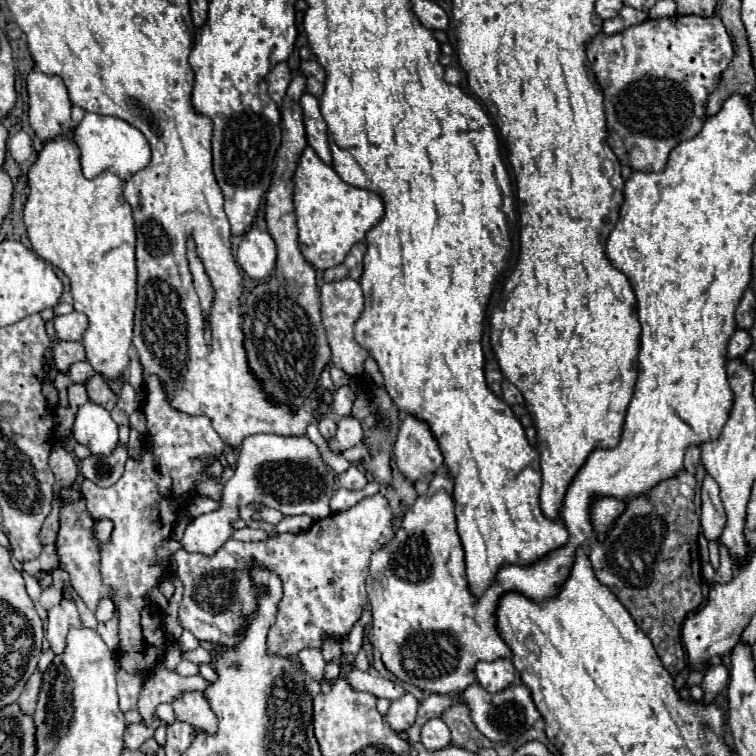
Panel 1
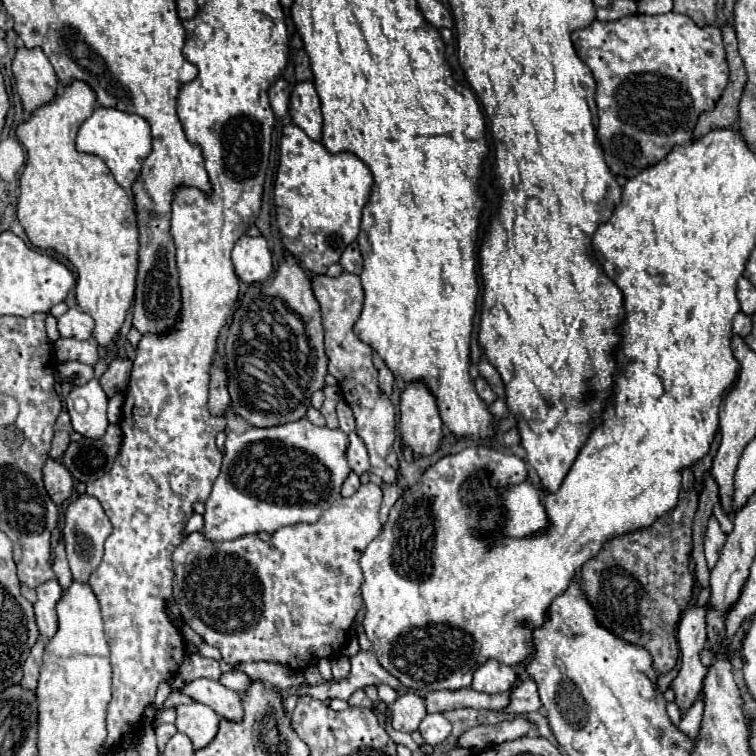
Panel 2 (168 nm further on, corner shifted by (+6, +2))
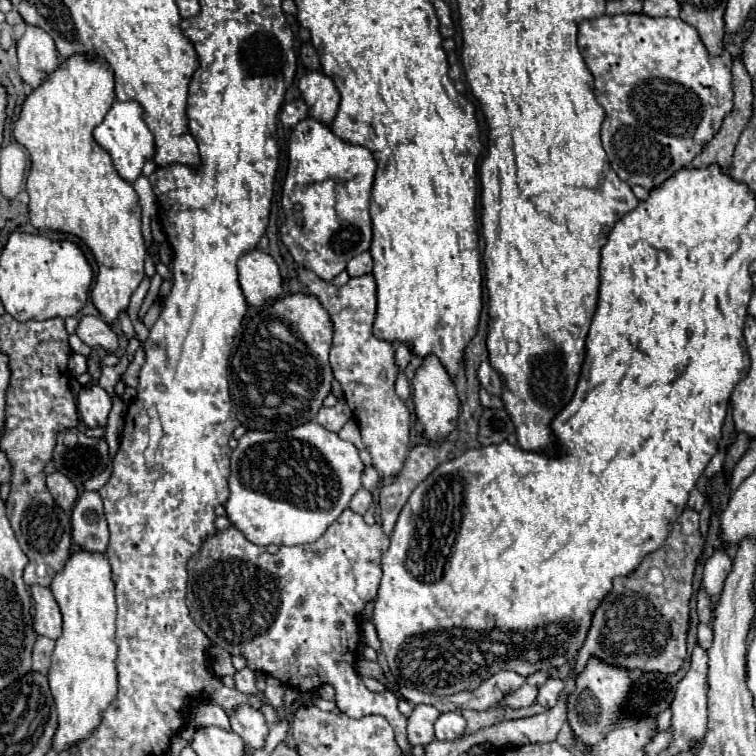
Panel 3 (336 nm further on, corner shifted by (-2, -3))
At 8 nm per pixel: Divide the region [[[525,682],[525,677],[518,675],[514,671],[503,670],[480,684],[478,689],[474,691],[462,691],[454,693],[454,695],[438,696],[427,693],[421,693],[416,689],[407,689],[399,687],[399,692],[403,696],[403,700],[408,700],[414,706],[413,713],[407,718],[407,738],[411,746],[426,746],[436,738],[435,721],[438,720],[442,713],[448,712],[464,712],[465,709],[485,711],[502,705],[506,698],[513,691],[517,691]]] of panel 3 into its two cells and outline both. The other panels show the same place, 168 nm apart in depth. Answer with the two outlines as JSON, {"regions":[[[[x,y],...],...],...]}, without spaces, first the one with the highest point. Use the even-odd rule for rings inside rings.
{"regions":[[[[503,670],[495,675],[491,675],[490,678],[480,684],[478,689],[474,691],[462,691],[461,693],[454,693],[454,695],[438,696],[427,693],[421,693],[416,689],[407,689],[399,687],[399,692],[403,696],[403,700],[408,700],[412,706],[418,704],[427,704],[436,707],[440,713],[448,712],[464,712],[465,709],[485,711],[487,709],[495,708],[502,705],[504,698],[506,698],[513,691],[517,691],[522,687],[525,682],[525,677],[518,675],[514,671]]],[[[432,705],[414,706],[413,713],[407,718],[407,738],[411,746],[426,746],[435,740],[435,721],[440,715],[440,711]]]]}

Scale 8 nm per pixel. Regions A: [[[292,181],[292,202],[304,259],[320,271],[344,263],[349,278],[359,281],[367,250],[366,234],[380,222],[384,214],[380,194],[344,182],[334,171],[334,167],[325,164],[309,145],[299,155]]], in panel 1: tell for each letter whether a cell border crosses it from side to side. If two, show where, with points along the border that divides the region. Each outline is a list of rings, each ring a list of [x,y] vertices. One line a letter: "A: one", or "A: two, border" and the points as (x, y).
A: two, border (364, 241), (358, 241), (347, 252), (343, 259), (344, 262)

